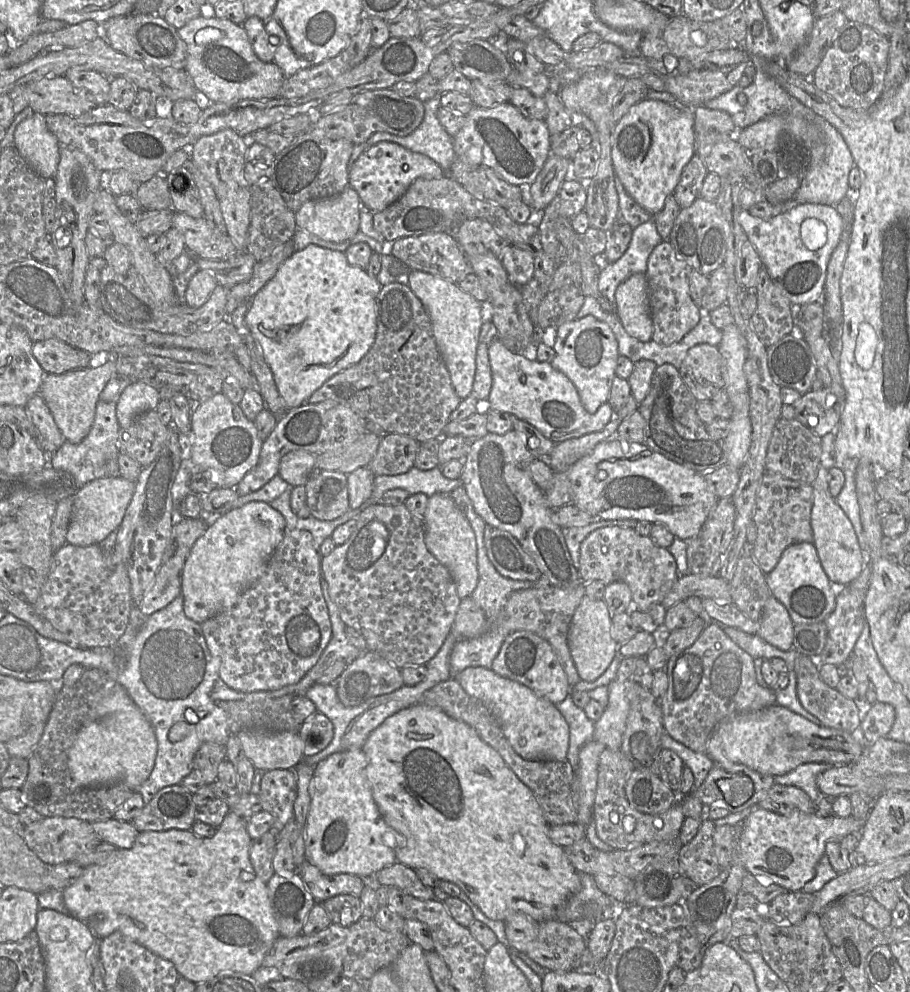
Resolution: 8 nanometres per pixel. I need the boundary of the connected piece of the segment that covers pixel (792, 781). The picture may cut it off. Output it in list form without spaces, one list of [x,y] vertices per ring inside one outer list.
[[[824,762],[804,763],[786,774],[774,776],[774,783],[801,788],[816,804],[819,803],[821,799],[828,798],[819,789],[817,778],[825,770],[832,767],[831,764]]]

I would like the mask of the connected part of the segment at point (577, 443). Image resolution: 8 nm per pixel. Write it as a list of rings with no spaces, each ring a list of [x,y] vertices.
[[[614,411],[611,421],[601,431],[555,443],[547,463],[555,473],[567,472],[579,459],[591,453],[599,443],[617,436],[621,422]]]

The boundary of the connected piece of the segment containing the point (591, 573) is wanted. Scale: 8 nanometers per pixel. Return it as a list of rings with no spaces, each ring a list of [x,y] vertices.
[[[609,526],[591,532],[580,546],[579,574],[583,582],[600,580],[604,585],[615,581],[625,582],[632,592],[632,608],[646,611],[653,603],[663,601],[666,594],[671,590],[678,579],[679,572],[675,558],[668,548],[656,545],[650,536],[642,536],[633,528]]]

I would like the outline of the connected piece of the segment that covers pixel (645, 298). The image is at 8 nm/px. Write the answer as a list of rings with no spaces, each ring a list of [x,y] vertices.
[[[635,273],[615,293],[616,313],[626,332],[642,342],[652,340],[653,322],[646,274]]]

